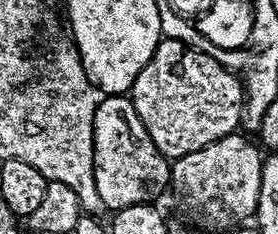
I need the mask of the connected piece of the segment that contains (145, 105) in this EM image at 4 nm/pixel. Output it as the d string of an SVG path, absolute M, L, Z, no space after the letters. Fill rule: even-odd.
M161 40L143 71L139 71L131 90L133 106L139 119L143 119L143 127L147 127L147 135L151 135L157 150L167 159L199 151L215 143L220 137L234 132L243 121L242 82L232 72L229 74L217 59L209 59L213 61L206 65L201 59L197 59L193 65L197 73L206 69L213 76L213 81L204 81L201 77L184 77L181 74L181 52L186 52L186 49L181 41ZM224 97L229 102L220 105L217 101Z

